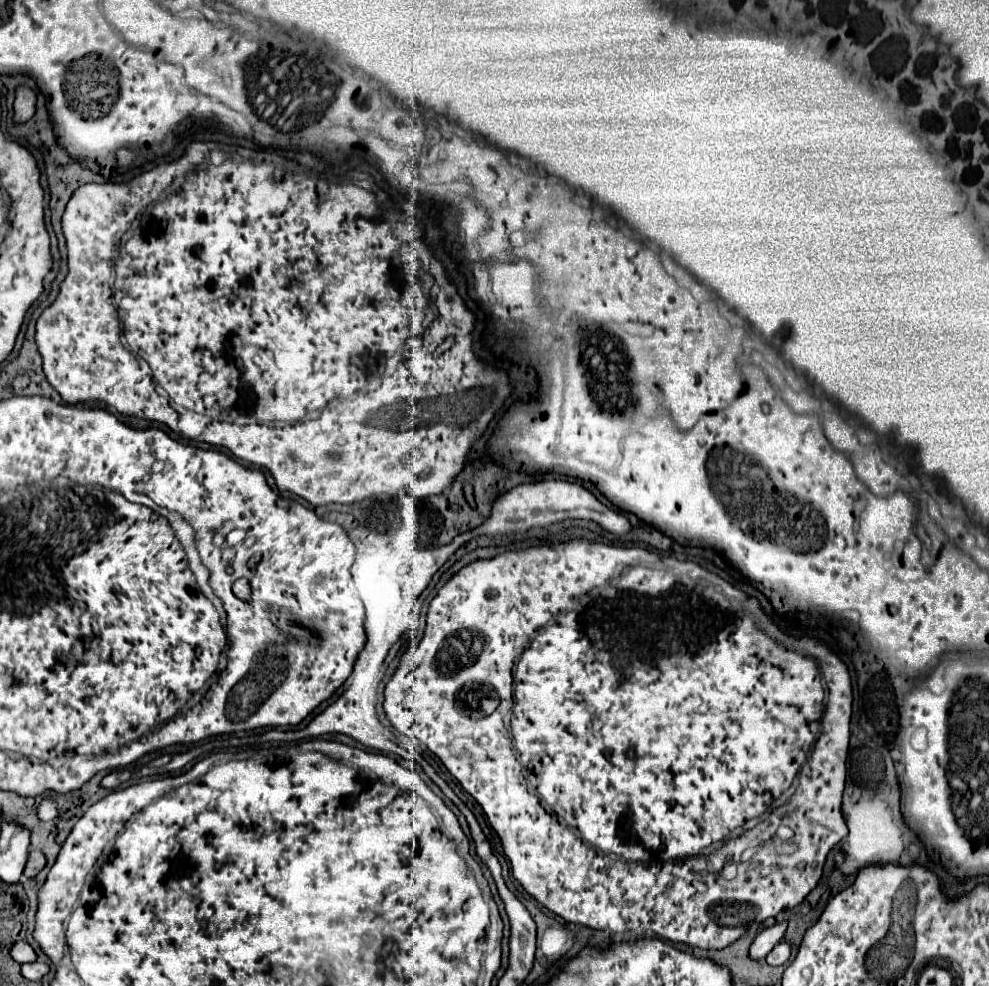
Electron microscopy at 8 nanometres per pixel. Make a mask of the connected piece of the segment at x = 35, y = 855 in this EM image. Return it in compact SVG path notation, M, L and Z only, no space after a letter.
M31 850L31 852L29 852L29 862L27 862L23 874L25 874L27 878L33 878L37 872L43 870L43 866L45 866L45 856L43 856L43 852Z

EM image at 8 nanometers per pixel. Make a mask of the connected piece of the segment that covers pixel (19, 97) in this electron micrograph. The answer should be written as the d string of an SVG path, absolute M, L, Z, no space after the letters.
M27 84L17 86L17 90L15 90L15 104L13 104L15 122L27 122L33 116L35 100L37 100L35 92Z

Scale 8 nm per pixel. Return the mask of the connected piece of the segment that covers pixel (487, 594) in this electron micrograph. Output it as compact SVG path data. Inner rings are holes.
M573 538L573 540L569 540L569 542L563 542L563 544L541 544L541 546L531 546L531 548L525 548L525 550L515 550L515 552L513 552L513 550L509 550L509 552L503 552L503 554L499 554L499 556L493 556L493 558L483 558L483 560L475 560L475 562L471 562L471 564L467 564L467 566L463 566L463 568L461 568L461 570L459 570L459 572L457 572L457 574L453 574L453 576L451 576L451 578L449 578L449 580L447 580L447 584L445 584L445 586L443 586L443 588L441 588L441 590L439 590L439 592L437 592L437 596L435 596L435 598L433 598L433 600L431 600L431 604L429 604L429 610L427 610L427 624L425 624L425 632L423 632L423 638L421 638L421 642L419 642L419 644L417 644L417 646L415 646L415 648L408 648L408 649L407 649L407 650L406 650L406 651L405 651L405 653L404 653L404 654L403 654L403 656L402 656L402 658L401 658L401 662L399 662L399 666L397 666L397 670L395 670L395 674L393 674L393 676L391 676L391 680L389 680L389 682L387 682L387 686L385 686L385 702L383 702L383 708L385 708L385 714L387 714L387 718L389 718L389 722L391 722L391 724L393 724L393 726L395 726L395 728L397 728L397 731L398 731L398 732L400 732L400 733L401 733L401 734L404 734L404 735L405 735L405 736L407 736L407 737L411 737L411 738L417 738L417 740L419 740L419 742L421 742L421 743L422 743L422 744L424 744L424 745L425 745L425 746L426 746L426 747L427 747L427 748L428 748L428 750L431 750L431 752L433 752L433 754L435 754L435 756L437 756L437 758L439 758L439 760L441 760L441 762L443 762L443 764L445 764L445 768L447 768L447 770L449 770L449 772L451 772L451 774L453 774L453 776L455 776L455 778L457 778L457 780L459 780L459 784L461 784L461 786L463 786L463 788L465 788L465 790L467 790L467 792L469 792L469 794L471 794L471 796L473 796L473 798L475 798L475 800L477 800L477 802L479 802L479 804L481 804L481 808L483 808L483 812L485 812L485 814L487 814L487 818L489 818L489 822L491 822L491 826L493 826L493 830L495 830L495 832L497 832L497 834L499 834L499 838L501 838L501 842L503 842L503 852L505 852L505 856L507 856L507 858L509 858L509 860L511 860L511 872L513 872L513 876L515 876L515 880L517 880L517 882L519 882L519 884L521 884L521 886L523 886L523 888L525 888L525 890L527 890L527 892L529 892L529 894L531 894L531 896L533 896L533 898L535 898L535 900L537 900L537 902L541 902L541 904L543 904L543 906L545 906L545 908L549 908L549 910L551 910L551 912L555 912L555 914L557 914L557 916L561 916L561 918L565 918L565 920L567 920L567 922L573 922L573 924L581 924L581 926L589 926L589 928L593 928L593 930L607 930L607 932L613 932L613 934L623 934L623 932L635 932L635 934L639 934L639 936L647 936L647 938L659 938L659 940L661 940L661 938L663 938L663 940L671 940L671 942L677 942L677 944L689 944L689 946L697 946L697 948L703 948L703 950L723 950L723 948L725 948L725 946L729 946L729 944L733 944L733 942L735 942L735 940L739 940L739 938L741 938L741 936L743 936L743 934L745 934L745 932L747 932L747 928L749 928L749 926L751 926L751 924L753 924L753 920L755 920L755 922L757 922L757 924L761 924L761 922L765 922L765 920L767 920L767 918L769 918L769 916L777 916L777 914L781 914L781 912L783 912L783 910L789 910L789 908L795 908L795 906L799 906L799 904L801 904L801 902L803 902L803 900L805 900L805 896L807 896L807 894L809 894L809 892L811 892L811 890L813 890L813 888L815 888L815 886L817 886L817 882L819 882L819 878L821 878L821 874L823 874L823 864L825 864L825 858L827 858L827 854L829 854L829 852L831 852L831 848L833 848L833 846L835 846L835 844L837 844L837 842L839 842L839 840L841 840L841 838L845 838L845 836L847 836L847 824L845 824L845 816L843 816L843 810L841 810L841 796L843 796L843 790L845 790L845 774L847 774L847 754L849 754L849 738L851 738L851 730L849 730L849 722L851 722L851 702L853 702L853 688L851 688L851 676L849 676L849 668L847 668L847 666L845 666L845 662L843 662L843 660L841 660L841 658L839 658L839 656L837 656L837 654L835 654L835 652L833 652L833 650L831 650L831 648L829 648L829 646L827 646L827 644L825 644L825 642L823 642L823 640L817 640L817 638L809 638L809 636L801 636L801 638L793 638L793 636L787 636L787 634L785 634L785 632L783 632L783 630L779 630L779 626L777 626L777 624L775 624L775 622L773 622L773 620L771 620L771 618L769 618L769 616L765 616L765 614L763 614L763 612L761 612L761 609L762 609L762 608L761 608L761 607L760 607L760 605L759 605L759 606L757 606L757 607L758 607L758 608L759 608L759 609L760 609L760 612L759 612L759 614L757 614L757 620L759 620L759 624L761 624L761 626L763 626L763 628L765 628L765 630L773 630L773 632L771 632L771 634L773 634L773 636L775 636L775 638L777 638L777 640L779 640L779 642L781 642L781 644L785 644L785 646L801 646L801 648L803 648L803 652L801 652L801 654L799 654L799 652L793 652L793 650L789 650L789 648L785 648L785 646L781 646L781 644L779 644L779 642L777 642L777 640L773 640L773 638L771 638L771 636L767 636L767 634L765 634L765 632L763 632L763 630L761 630L761 628L759 628L759 626L757 626L757 622L755 622L755 617L752 617L752 616L751 616L751 614L750 614L750 611L751 611L751 610L752 610L752 609L754 609L754 608L756 608L756 607L755 607L755 606L752 606L752 607L750 607L750 606L749 606L749 611L747 611L747 610L746 610L746 611L745 611L745 610L743 610L743 608L741 608L741 606L737 606L737 604L735 604L735 602L731 602L731 600L729 600L729 598L727 598L727 596L725 596L725 594L723 594L723 592L721 592L721 590L717 590L717 588L713 588L713 586L709 586L709 584L707 584L707 582L703 582L703 580L695 580L695 578L689 578L689 576L683 576L683 570L689 570L689 566L699 566L699 570L701 570L701 568L703 568L703 567L702 567L702 566L700 566L700 565L699 565L699 564L696 564L696 563L694 563L694 562L692 562L692 561L689 561L689 560L683 560L683 559L681 559L681 560L680 560L680 559L677 559L677 558L676 558L676 557L675 557L675 556L673 556L673 555L668 555L668 554L667 554L667 553L665 553L665 554L662 554L662 555L661 555L661 553L659 553L659 552L656 552L656 551L654 551L654 552L653 552L653 551L650 551L650 550L649 550L649 549L647 549L647 548L643 548L643 547L639 547L639 546L631 546L631 547L630 547L630 548L617 548L617 546L607 546L607 544L601 544L601 542L589 542L589 540L585 540L585 538ZM573 602L577 602L577 604L575 604L575 608L573 608L573 612L569 612L569 614L581 614L581 618L563 618L563 616L567 616L567 614L561 614L561 610L569 610L569 606L573 606ZM821 674L823 674L823 678L825 678L825 684L827 684L827 692L829 692L829 700L827 700L827 706L825 706L825 722L823 722L823 728L821 728L821 718L823 718L823 698L825 698L825 690L823 690L823 684L821 684ZM479 688L495 688L495 692L497 692L497 696L499 696L499 706L497 706L497 710L495 710L495 712L493 712L493 714L489 714L489 716L481 716L481 718L479 718ZM509 690L513 690L513 708L511 708L511 722L509 722L509 726L511 726L511 740L513 740L513 744L515 744L515 748L517 748L517 752L519 752L519 762L521 762L521 766L517 766L517 764L507 764L507 748L509 748L509 744L507 744L507 740L505 740L505 726L503 726L503 716L507 716L507 714L509 714ZM815 740L817 740L817 750L813 750L813 758L809 758L809 754L811 754L811 748L813 748L813 742L815 742ZM807 758L809 758L809 770L801 770L801 766L803 766L803 764L805 764L805 762L807 762ZM799 772L801 772L801 782L799 782L799 786L797 786L797 792L795 792L795 796L793 796L793 798L789 798L789 806L787 806L787 808L785 808L785 810L787 810L787 812L785 812L785 824L789 824L789 826L791 826L791 830L793 830L793 832L795 832L795 836L793 836L793 838L791 838L791 842L793 842L793 844L797 844L797 850L795 850L795 852L793 852L793 854L777 854L777 850L775 850L775 848L777 848L777 846L769 846L769 848L763 848L763 850L761 850L761 852L757 852L757 856L755 856L755 858L753 858L753 860L751 860L751 862L761 862L761 866L773 866L773 864L777 864L777 866L779 866L779 868L777 868L777 872L773 872L773 874L767 874L767 876L761 876L761 868L755 868L755 870L749 870L749 868L747 868L747 864L743 864L743 870L739 870L739 874L737 874L737 876L735 876L735 878L733 878L733 880L723 880L723 882L717 882L717 878L713 878L713 874L709 874L709 872L707 872L707 862L709 862L709 860L708 860L708 859L706 859L706 858L704 858L704 857L702 857L702 856L700 856L700 855L697 855L697 856L695 856L695 854L701 854L701 852L703 852L703 850L705 850L705 848L709 848L709 846L711 846L711 844L715 844L715 842L721 842L721 840L725 840L725 838L729 838L729 836L731 836L731 832L733 832L733 830L735 830L735 828L737 828L737 826L743 826L743 822L747 822L747 820L753 820L753 818L759 818L759 816L761 816L761 814L763 814L763 812L765 812L765 810L767 810L767 808L769 808L769 806L771 806L771 800L775 800L775 798L779 798L779 796L781 796L781 794L783 794L783 792L785 792L785 790L787 790L787 788L789 788L789 786L791 786L791 784L793 784L793 782L795 782L795 778L797 778L797 776L799 776Z

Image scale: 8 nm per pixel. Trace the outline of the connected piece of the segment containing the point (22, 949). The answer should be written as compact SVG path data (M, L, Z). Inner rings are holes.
M19 940L19 942L13 944L11 956L13 956L13 960L17 960L19 964L27 964L27 962L37 960L37 954L35 954L35 950L31 948L31 944L27 944L27 942L23 942L23 940Z

